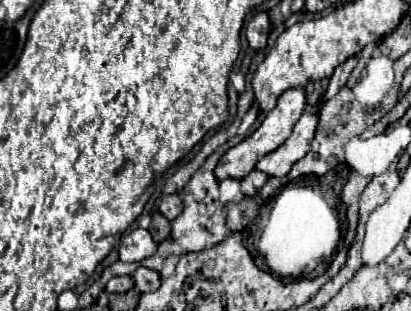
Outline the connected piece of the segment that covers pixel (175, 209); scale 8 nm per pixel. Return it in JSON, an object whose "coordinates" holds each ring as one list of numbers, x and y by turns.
{"coordinates":[[169,194,161,200,159,204,159,212,167,218,167,220,175,220,183,210,183,204,181,204,181,198,177,194]]}

